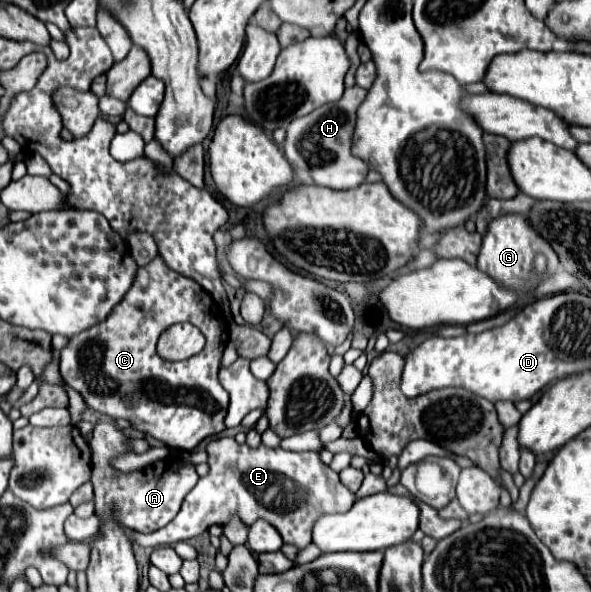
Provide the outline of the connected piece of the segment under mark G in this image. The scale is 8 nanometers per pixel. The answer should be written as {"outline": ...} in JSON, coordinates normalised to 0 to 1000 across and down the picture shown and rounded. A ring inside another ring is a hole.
{"outline":[[[851,360],[824,380],[824,390],[821,390],[817,410],[814,410],[814,424],[807,434],[807,451],[814,458],[824,458],[834,471],[841,471],[844,478],[854,478],[858,485],[885,488],[885,485],[892,485],[892,478],[898,478],[898,438],[912,424],[919,424],[926,431],[926,441],[932,444],[932,451],[946,448],[946,434],[936,424],[932,410],[905,390],[905,383],[895,377],[892,363]]]}

